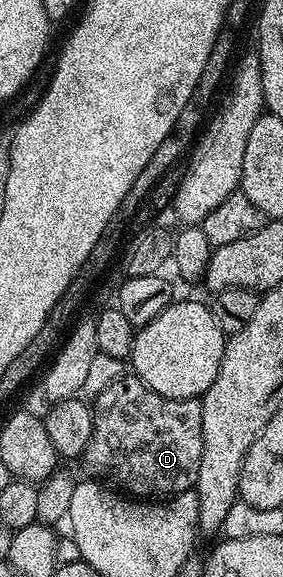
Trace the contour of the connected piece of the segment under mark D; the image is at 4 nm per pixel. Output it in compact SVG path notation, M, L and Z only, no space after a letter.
M122 377L107 385L107 389L103 389L103 393L92 400L91 406L93 432L83 454L83 464L93 474L90 476L133 497L176 497L196 488L199 461L203 461L203 413L200 398L162 397L142 379Z

